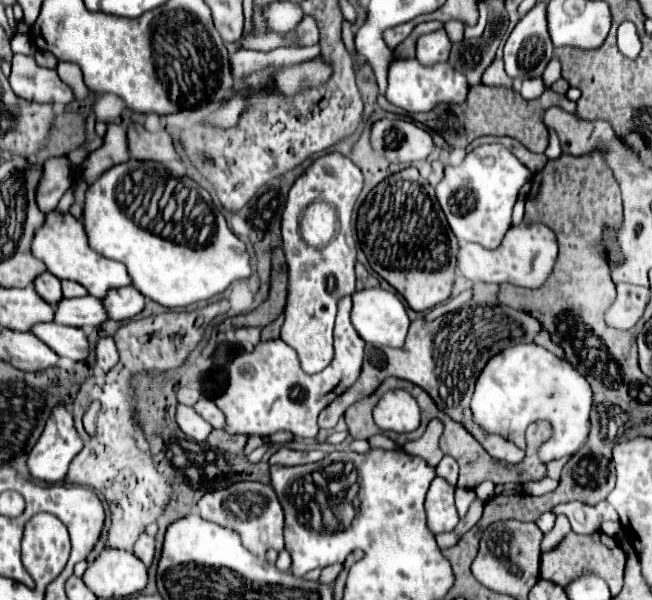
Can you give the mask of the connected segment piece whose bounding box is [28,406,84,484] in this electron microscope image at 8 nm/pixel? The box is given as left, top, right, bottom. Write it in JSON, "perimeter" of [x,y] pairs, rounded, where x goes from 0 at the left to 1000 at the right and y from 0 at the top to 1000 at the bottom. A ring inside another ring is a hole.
{"perimeter":[[[92,677],[74,700],[67,723],[43,760],[46,790],[64,803],[98,803],[107,770],[123,757],[129,737],[113,713],[110,690]]]}

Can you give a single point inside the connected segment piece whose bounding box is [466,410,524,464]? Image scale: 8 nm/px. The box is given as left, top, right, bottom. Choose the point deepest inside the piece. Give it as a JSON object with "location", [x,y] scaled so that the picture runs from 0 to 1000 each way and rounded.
{"location":[762,745]}

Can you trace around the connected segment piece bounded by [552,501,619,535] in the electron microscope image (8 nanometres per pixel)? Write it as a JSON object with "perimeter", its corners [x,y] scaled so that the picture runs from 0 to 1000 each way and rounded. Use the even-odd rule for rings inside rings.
{"perimeter":[[[890,835],[859,840],[847,847],[847,853],[868,857],[873,863],[877,885],[891,892],[905,892],[928,868],[949,868],[949,860],[936,840],[923,835],[914,843],[905,843]]]}

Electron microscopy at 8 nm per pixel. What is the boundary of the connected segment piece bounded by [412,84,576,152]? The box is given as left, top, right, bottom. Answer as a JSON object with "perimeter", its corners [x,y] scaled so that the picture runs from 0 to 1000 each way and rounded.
{"perimeter":[[[736,140],[721,147],[718,170],[712,170],[712,177],[669,177],[663,190],[635,190],[632,197],[672,220],[696,247],[715,247],[724,233],[758,223],[758,227],[791,230],[810,250],[831,253],[840,243],[840,213],[831,203],[831,187],[844,177],[859,177],[871,187],[883,187],[880,170],[847,150],[837,150],[825,167],[804,167],[791,150],[752,147]]]}

